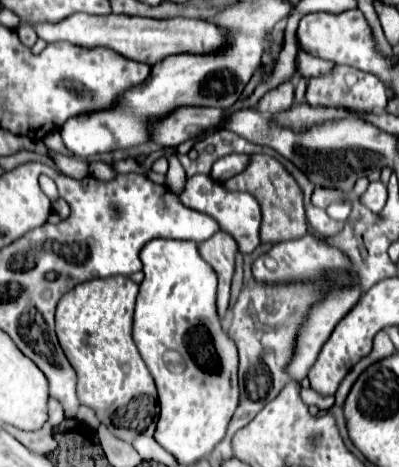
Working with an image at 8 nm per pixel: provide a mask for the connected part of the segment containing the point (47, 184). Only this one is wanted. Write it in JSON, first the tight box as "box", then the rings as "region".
{"box":[39,175,59,202],"region":[[[41,175],[39,177],[39,183],[42,191],[48,195],[52,202],[59,198],[57,187],[52,179],[45,175]]]}

